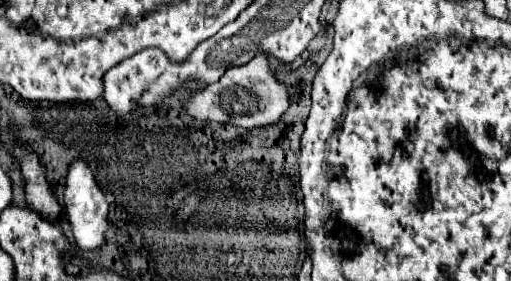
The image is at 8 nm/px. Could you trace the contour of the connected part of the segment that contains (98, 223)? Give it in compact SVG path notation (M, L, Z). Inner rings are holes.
M75 161L69 169L67 183L65 183L65 215L73 227L75 243L83 251L95 251L107 243L105 231L107 231L107 201L101 193L93 171L89 169L87 161Z

